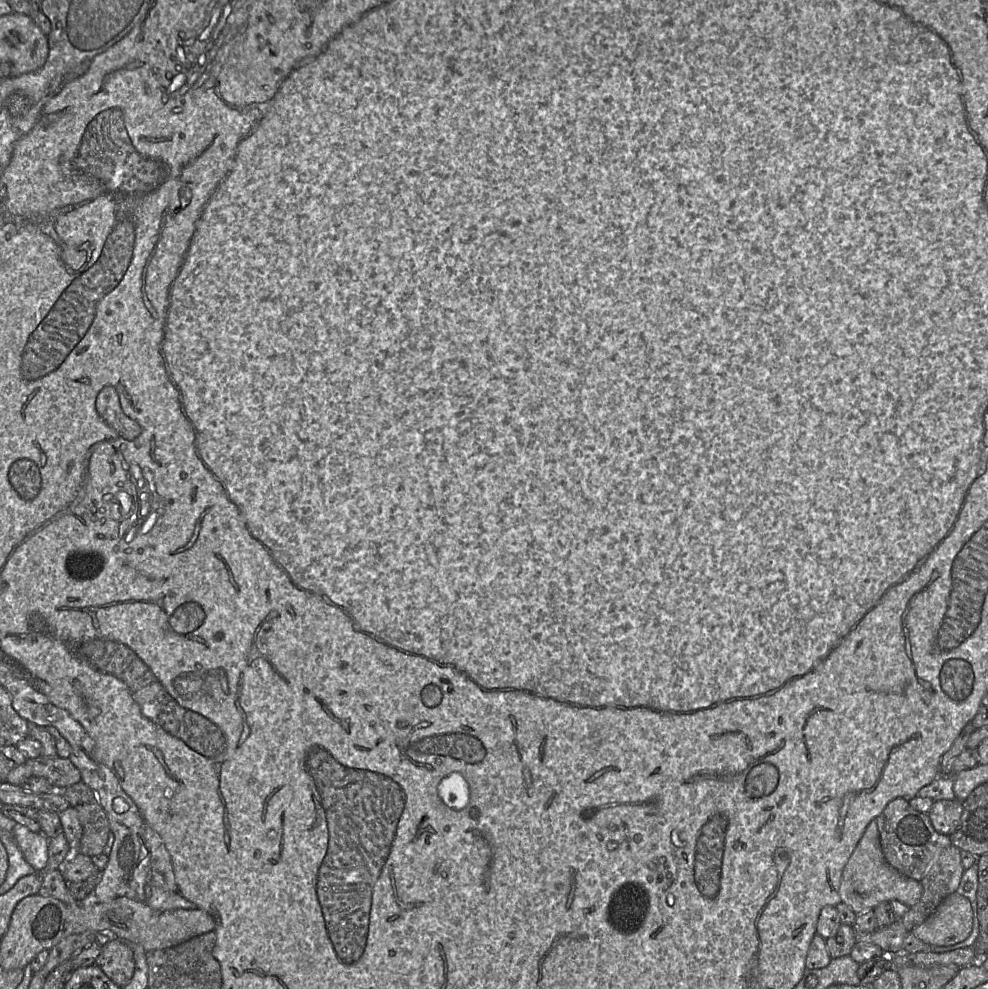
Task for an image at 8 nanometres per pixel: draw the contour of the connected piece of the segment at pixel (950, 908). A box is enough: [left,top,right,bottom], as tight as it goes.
[910,891,972,947]

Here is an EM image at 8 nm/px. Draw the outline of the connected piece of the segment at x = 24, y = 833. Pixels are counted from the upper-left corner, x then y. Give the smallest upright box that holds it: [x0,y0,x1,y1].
[12,824,48,871]

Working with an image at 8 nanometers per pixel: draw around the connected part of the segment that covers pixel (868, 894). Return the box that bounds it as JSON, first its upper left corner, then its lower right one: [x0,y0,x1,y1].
[839,821,922,915]

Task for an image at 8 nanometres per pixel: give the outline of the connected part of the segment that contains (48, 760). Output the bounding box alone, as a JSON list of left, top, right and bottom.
[25,755,82,791]

